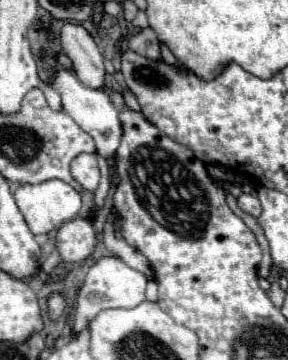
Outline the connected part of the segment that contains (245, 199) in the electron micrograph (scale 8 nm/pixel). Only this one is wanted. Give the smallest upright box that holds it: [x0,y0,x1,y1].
[236,192,262,218]

